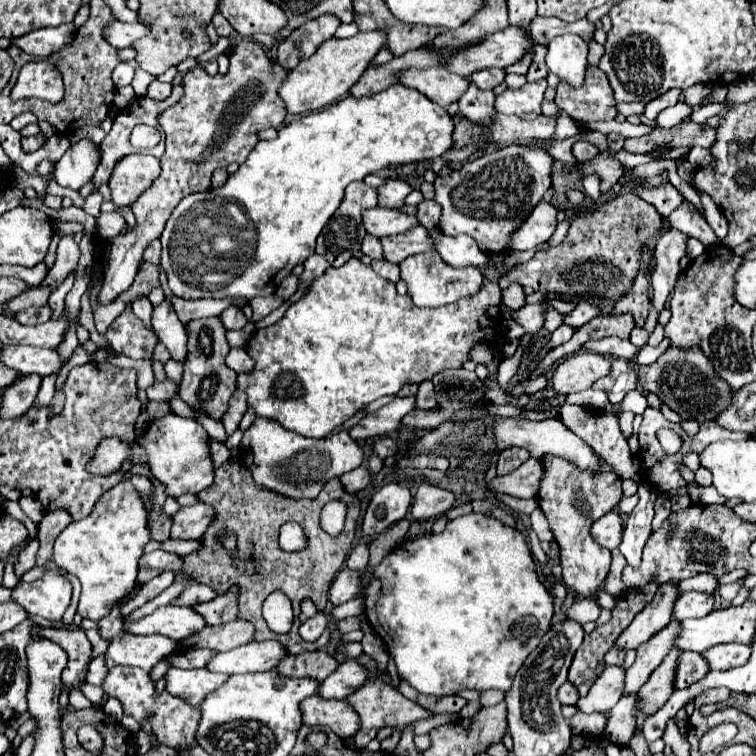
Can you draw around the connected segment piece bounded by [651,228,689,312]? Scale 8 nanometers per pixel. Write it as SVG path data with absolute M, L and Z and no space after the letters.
M669 228L667 232L663 232L661 238L657 240L657 246L655 246L657 268L651 276L651 290L653 290L653 304L659 312L663 310L663 304L667 302L675 286L675 280L681 272L679 260L685 256L687 240L689 236L675 228Z

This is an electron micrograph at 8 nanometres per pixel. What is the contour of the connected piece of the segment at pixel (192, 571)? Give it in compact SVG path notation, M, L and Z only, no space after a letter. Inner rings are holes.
M225 462L215 470L215 484L203 492L197 494L199 502L211 504L215 508L215 520L211 520L207 532L203 534L201 540L201 548L183 556L183 568L179 572L183 572L187 578L195 580L195 582L203 582L207 586L213 586L217 594L227 592L231 586L239 588L239 612L237 618L239 620L249 620L255 626L255 640L273 640L279 638L279 642L283 644L287 654L301 654L305 650L315 650L315 644L303 642L299 638L299 614L301 614L301 602L305 598L309 598L319 610L325 610L327 606L327 592L329 586L335 578L335 574L341 570L341 566L347 560L347 554L351 550L353 538L355 538L355 526L359 520L359 512L361 512L361 502L357 496L347 494L339 482L339 478L331 480L329 484L325 484L325 488L321 490L321 494L315 500L293 500L293 498L285 498L279 496L267 488L259 488L253 478L251 472L239 464L239 462ZM329 500L341 500L347 504L349 512L347 512L347 520L345 520L345 528L339 536L331 538L327 532L321 530L319 526L319 514L321 508L329 502ZM285 522L297 522L305 536L307 536L307 546L299 552L285 552L279 548L279 528ZM221 528L227 528L231 532L237 534L237 550L223 550L221 546L217 546L217 532L221 532ZM273 590L281 590L291 598L293 610L295 610L295 622L293 628L287 632L287 636L275 636L263 616L261 616L261 604L263 600L273 592Z

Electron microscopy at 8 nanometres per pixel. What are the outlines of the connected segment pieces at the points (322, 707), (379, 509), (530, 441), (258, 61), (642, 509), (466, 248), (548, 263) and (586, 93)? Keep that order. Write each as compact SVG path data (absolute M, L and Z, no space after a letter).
M309 696L299 706L305 726L329 726L337 736L351 738L359 728L357 712L343 700L325 700L321 696Z
M395 482L385 484L373 494L367 506L363 518L363 534L367 536L383 534L387 528L391 528L407 514L409 506L411 506L411 492L405 486L399 486Z
M495 418L493 420L493 436L497 440L497 454L507 448L525 448L533 458L543 458L545 454L563 456L575 462L579 468L591 468L593 472L599 468L599 458L591 446L587 446L579 436L575 436L559 418L549 418L543 422L531 422L523 418Z
M245 38L229 54L231 66L227 76L209 76L203 68L191 68L183 76L181 100L159 114L159 124L165 132L167 148L161 160L161 174L131 206L137 226L123 236L115 236L107 244L105 278L97 294L97 304L111 304L123 294L137 274L147 244L161 236L165 222L183 196L205 192L211 186L215 168L227 168L231 162L243 162L259 142L257 132L263 128L279 128L287 116L277 88L283 84L287 70L271 62L261 44Z
M647 482L639 486L637 494L641 496L641 500L639 500L639 504L635 506L635 510L625 520L623 542L619 546L619 550L627 558L629 566L639 566L639 562L641 562L643 546L649 540L649 536L651 536L653 504L657 500L655 488L651 488Z
M431 230L431 238L435 240L435 250L441 260L449 266L485 266L487 254L479 250L475 240L467 234L459 236L443 236L439 230Z
M621 194L593 214L579 216L571 222L565 240L545 252L537 252L529 262L515 266L499 278L499 286L507 288L509 282L519 282L535 292L553 294L559 290L569 296L597 294L601 298L621 300L639 272L641 248L661 229L662 217L657 210L643 202L637 194Z
M587 66L583 88L557 88L555 104L577 122L615 120L617 102L607 76L597 66Z

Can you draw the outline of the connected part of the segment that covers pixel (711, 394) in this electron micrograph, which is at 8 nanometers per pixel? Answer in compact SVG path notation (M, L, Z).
M667 348L657 362L651 366L637 370L639 384L645 392L653 392L659 396L663 404L667 404L671 410L675 410L681 420L697 420L707 422L715 420L727 404L731 404L731 386L725 380L719 380L715 376L715 370L711 368L711 362L707 356L703 356L701 348Z

